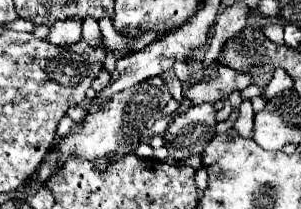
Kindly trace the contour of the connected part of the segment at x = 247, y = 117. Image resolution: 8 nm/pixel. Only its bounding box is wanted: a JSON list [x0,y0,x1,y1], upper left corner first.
[233,99,253,139]

